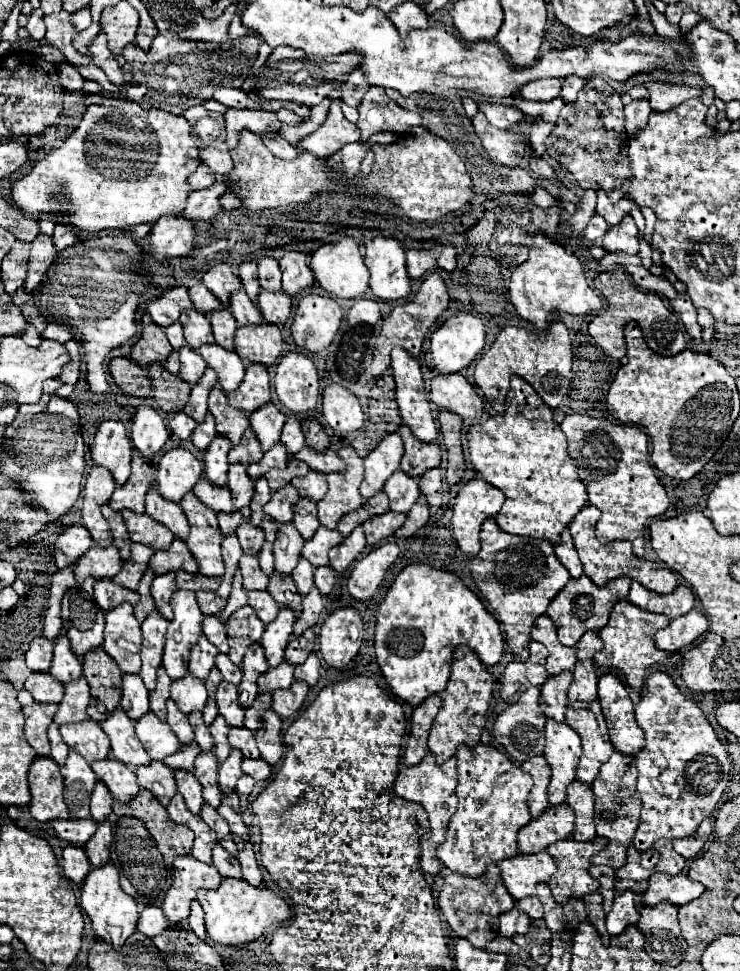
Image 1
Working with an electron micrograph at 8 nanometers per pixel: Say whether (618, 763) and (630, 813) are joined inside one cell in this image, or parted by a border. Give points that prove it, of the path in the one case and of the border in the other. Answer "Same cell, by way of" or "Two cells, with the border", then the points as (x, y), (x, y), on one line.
Same cell, by way of (615, 808)

